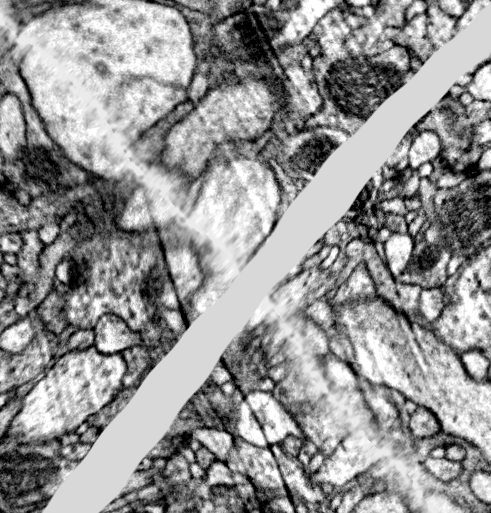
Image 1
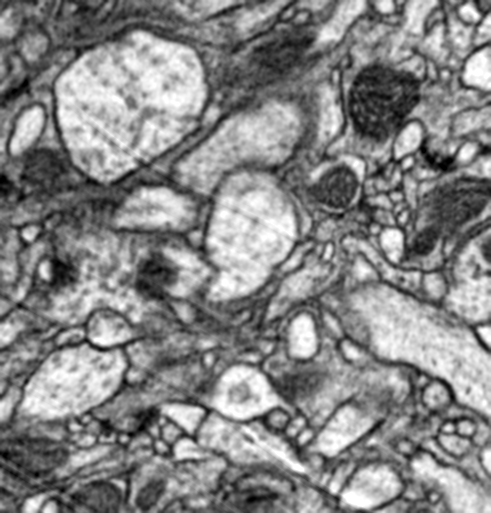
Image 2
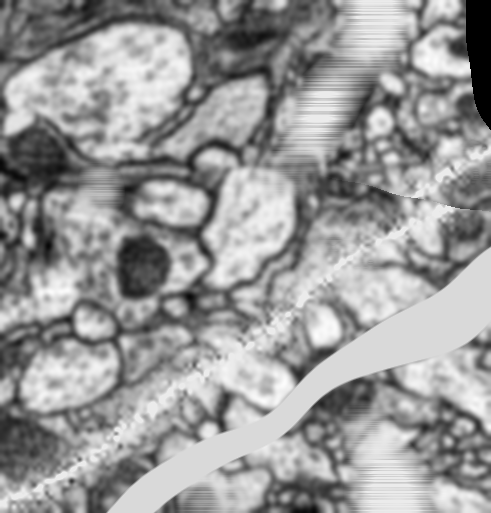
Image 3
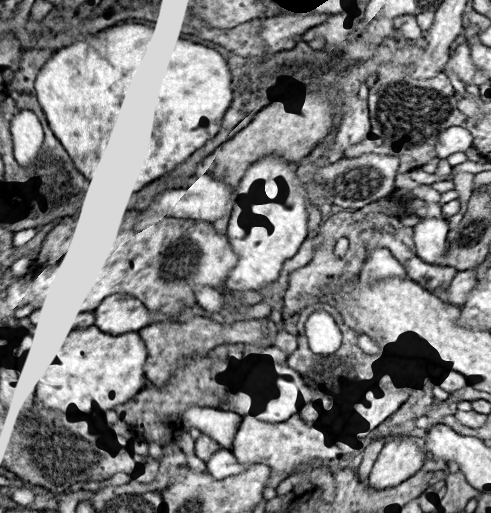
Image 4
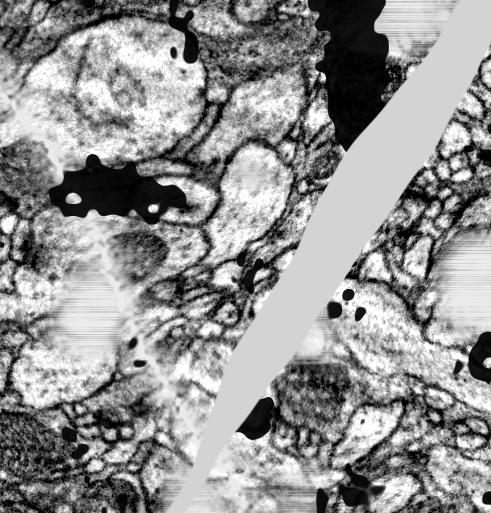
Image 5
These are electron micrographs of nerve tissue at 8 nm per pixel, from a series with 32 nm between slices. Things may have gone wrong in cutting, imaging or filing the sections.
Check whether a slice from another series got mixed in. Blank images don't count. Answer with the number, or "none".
none

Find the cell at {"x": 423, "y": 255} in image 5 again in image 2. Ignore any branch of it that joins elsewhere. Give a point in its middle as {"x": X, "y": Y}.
{"x": 392, "y": 240}

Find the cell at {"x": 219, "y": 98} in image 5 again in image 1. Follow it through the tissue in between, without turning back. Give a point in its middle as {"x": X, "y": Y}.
{"x": 199, "y": 88}

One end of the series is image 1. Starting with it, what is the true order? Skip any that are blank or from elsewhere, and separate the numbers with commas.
1, 2, 4, 3, 5

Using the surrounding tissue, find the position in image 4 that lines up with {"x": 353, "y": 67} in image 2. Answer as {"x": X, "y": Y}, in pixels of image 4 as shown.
{"x": 380, "y": 82}

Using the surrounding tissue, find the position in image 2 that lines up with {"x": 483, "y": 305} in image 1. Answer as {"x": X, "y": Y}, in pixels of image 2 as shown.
{"x": 488, "y": 285}

